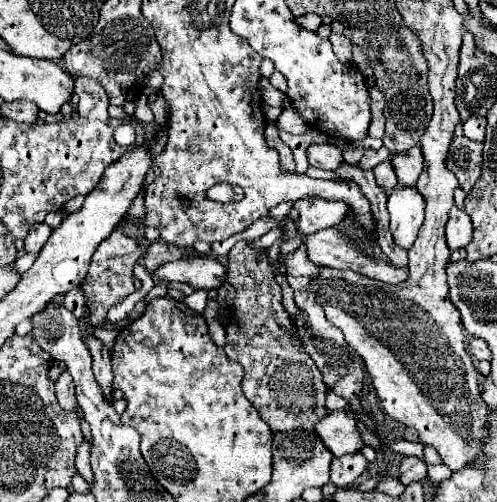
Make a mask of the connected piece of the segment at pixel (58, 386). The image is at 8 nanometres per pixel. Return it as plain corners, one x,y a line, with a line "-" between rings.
63,372
57,380
55,380
55,394
57,394
57,400
59,400
59,406
67,412
71,412
77,404
75,400
75,386
73,386
73,380
71,380
71,374
69,372

